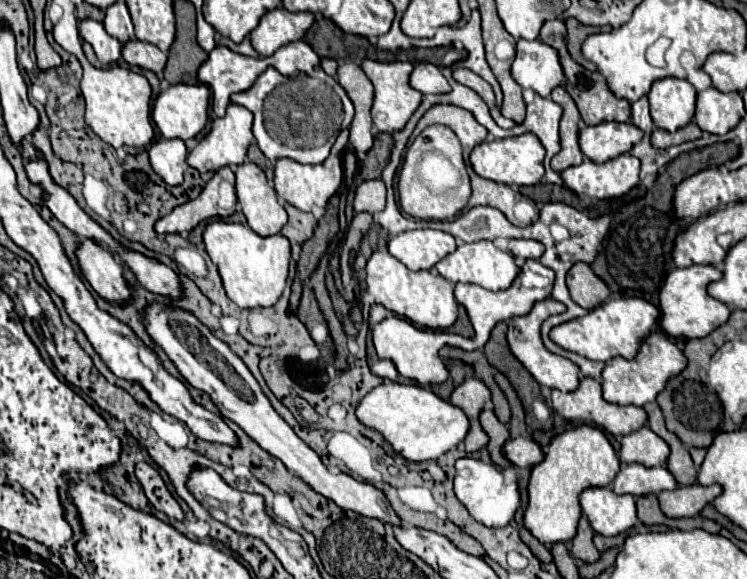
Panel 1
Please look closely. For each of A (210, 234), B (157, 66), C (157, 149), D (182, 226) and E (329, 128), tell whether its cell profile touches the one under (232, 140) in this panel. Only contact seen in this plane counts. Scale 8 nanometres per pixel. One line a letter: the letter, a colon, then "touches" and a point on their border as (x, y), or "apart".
A: apart
B: apart
C: touches (186, 160)
D: touches (224, 166)
E: touches (250, 112)

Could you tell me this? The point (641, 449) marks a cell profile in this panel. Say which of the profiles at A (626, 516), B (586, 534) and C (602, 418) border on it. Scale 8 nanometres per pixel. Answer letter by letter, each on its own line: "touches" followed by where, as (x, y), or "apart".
A: apart
B: apart
C: touches (633, 430)

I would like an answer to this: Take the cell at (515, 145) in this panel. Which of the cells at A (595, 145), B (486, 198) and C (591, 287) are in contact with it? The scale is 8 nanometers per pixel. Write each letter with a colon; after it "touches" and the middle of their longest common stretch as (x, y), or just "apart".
A: apart
B: touches (493, 180)
C: apart

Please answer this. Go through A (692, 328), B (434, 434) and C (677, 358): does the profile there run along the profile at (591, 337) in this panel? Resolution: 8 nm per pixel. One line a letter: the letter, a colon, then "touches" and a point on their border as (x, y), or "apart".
A: touches (659, 316)
B: apart
C: touches (636, 351)

